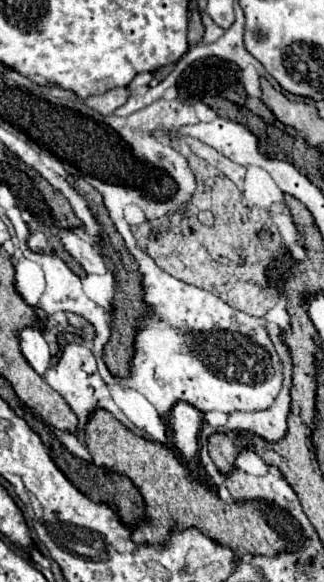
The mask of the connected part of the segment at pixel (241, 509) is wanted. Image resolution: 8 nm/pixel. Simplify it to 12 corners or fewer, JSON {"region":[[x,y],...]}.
{"region":[[93,410],[97,466],[145,500],[137,544],[197,526],[237,556],[295,552],[303,532],[269,502],[223,502],[165,444]]}

